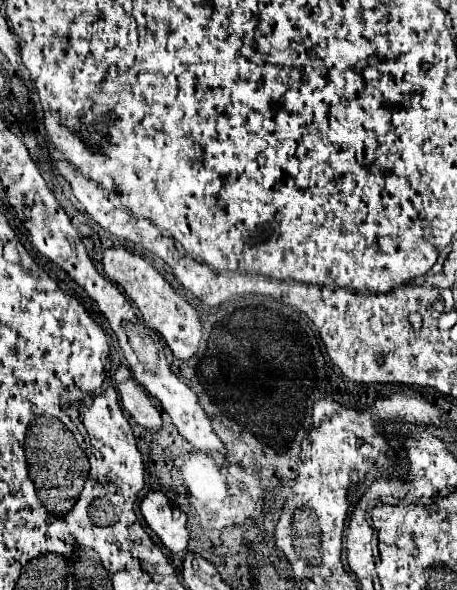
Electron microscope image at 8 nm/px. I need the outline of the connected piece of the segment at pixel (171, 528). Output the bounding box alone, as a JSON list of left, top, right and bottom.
[140,492,190,552]

